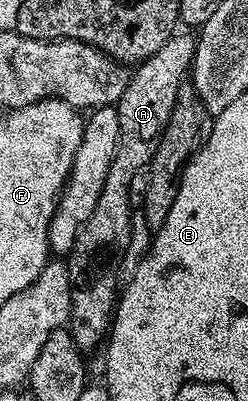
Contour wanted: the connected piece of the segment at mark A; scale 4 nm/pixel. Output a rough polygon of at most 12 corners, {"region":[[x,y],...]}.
{"region":[[177,31],[135,65],[114,105],[106,186],[66,260],[81,353],[112,327],[147,169],[192,71]]}

